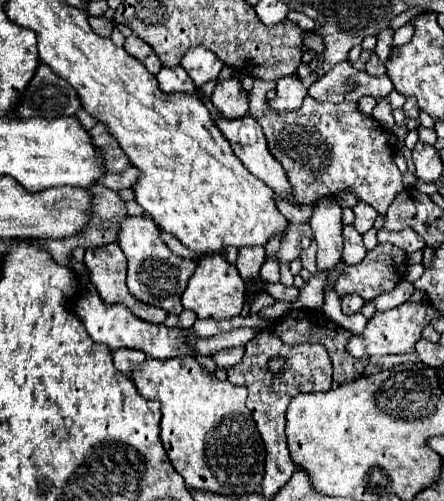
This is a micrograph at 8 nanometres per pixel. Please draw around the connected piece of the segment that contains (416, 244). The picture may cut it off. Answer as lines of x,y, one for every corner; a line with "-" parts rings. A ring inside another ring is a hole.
379,230
379,243
393,242
395,246
403,248
405,252
417,252
425,248
425,240
415,234
413,230
399,230
399,232
387,232

